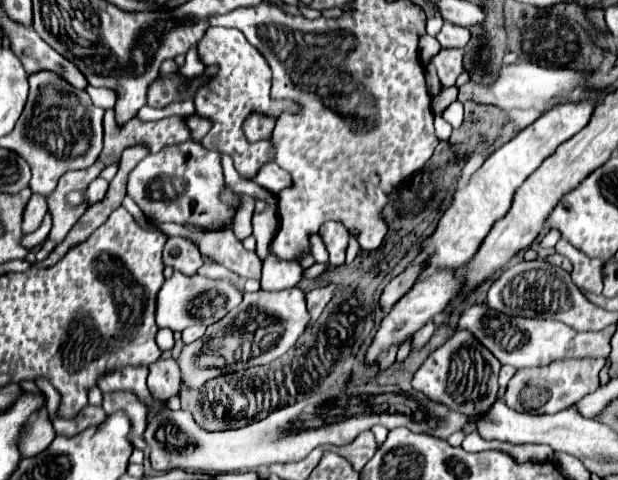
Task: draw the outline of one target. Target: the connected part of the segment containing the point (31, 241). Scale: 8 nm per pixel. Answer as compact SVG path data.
M47 211L41 226L34 232L29 233L22 238L22 244L27 248L34 248L38 244L44 242L45 238L50 233L52 228L52 216L49 211Z

